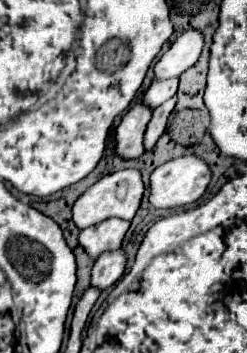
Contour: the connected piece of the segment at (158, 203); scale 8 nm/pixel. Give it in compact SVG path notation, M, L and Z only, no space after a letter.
M180 156L158 166L150 176L150 206L158 210L196 202L210 182L210 168L198 156Z

